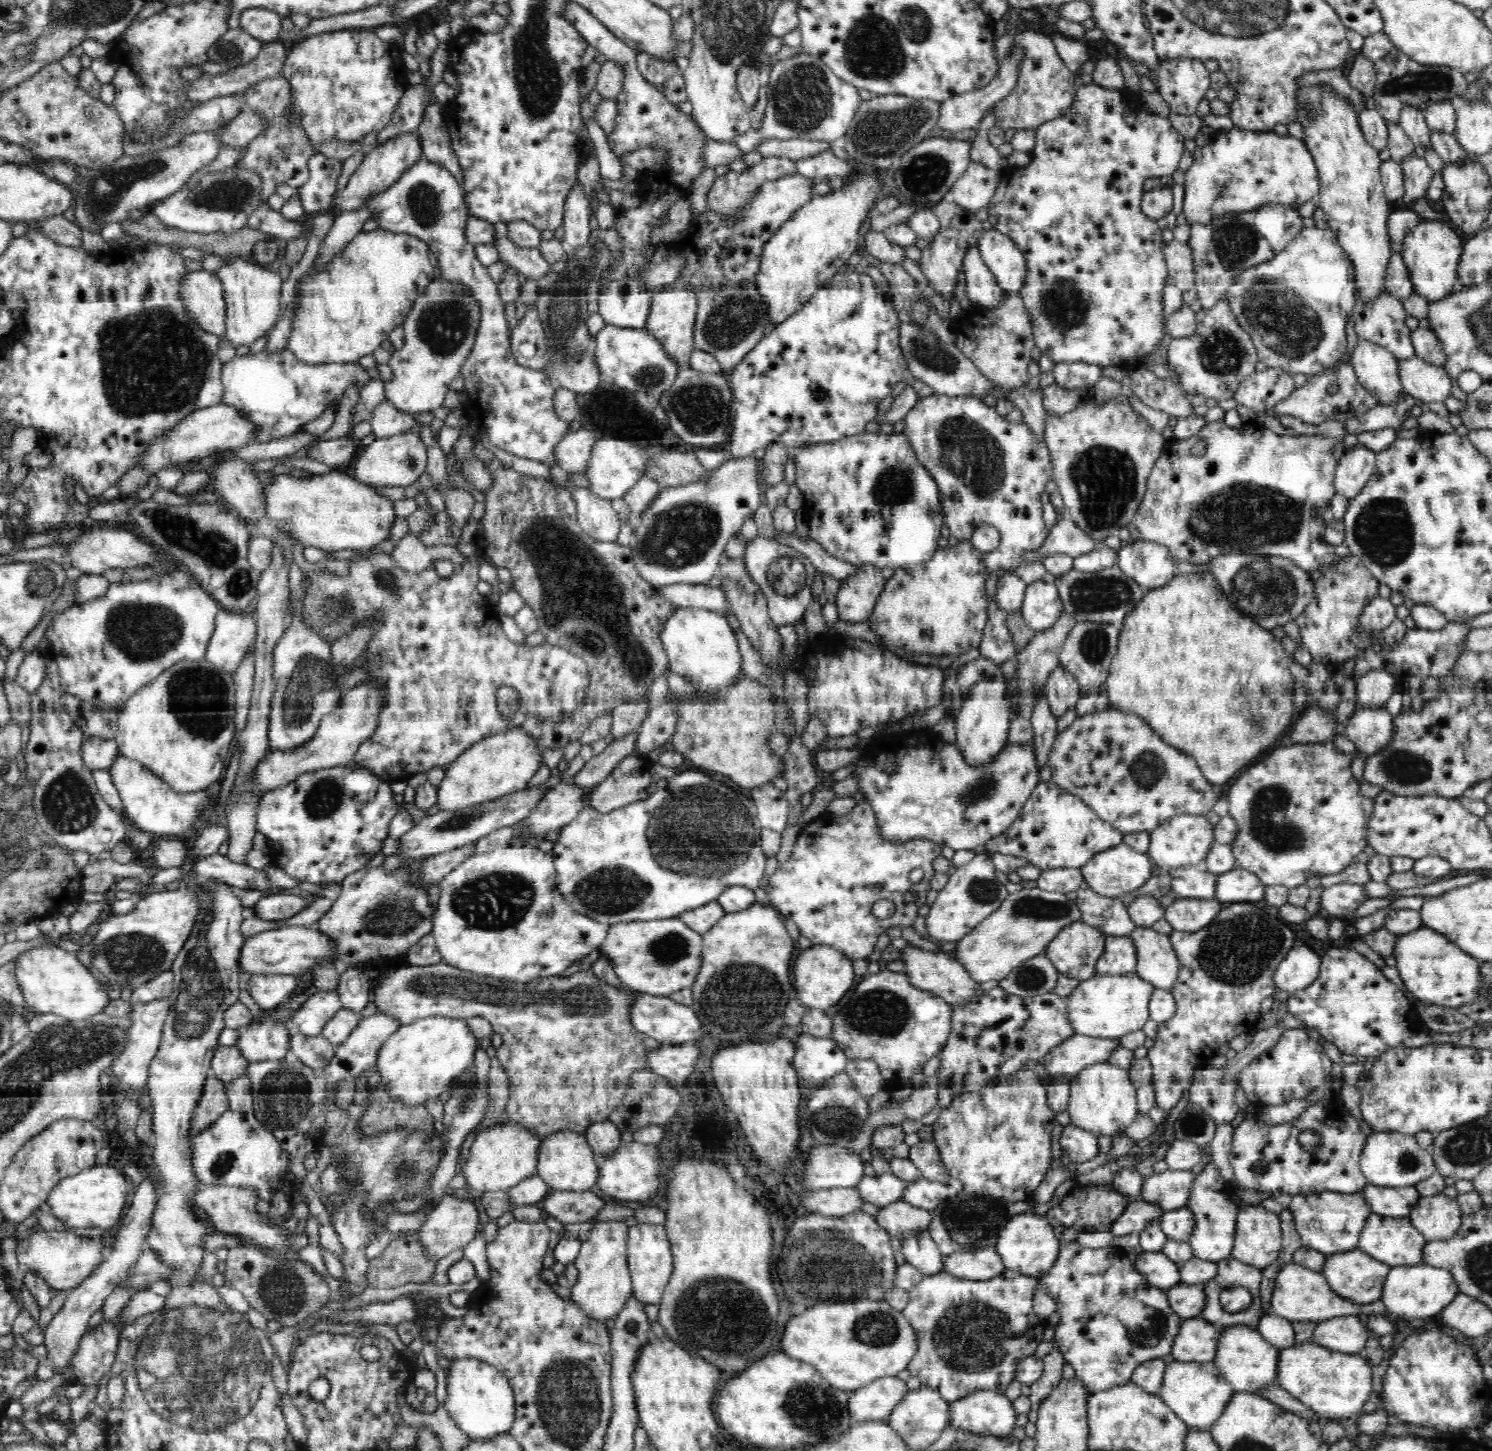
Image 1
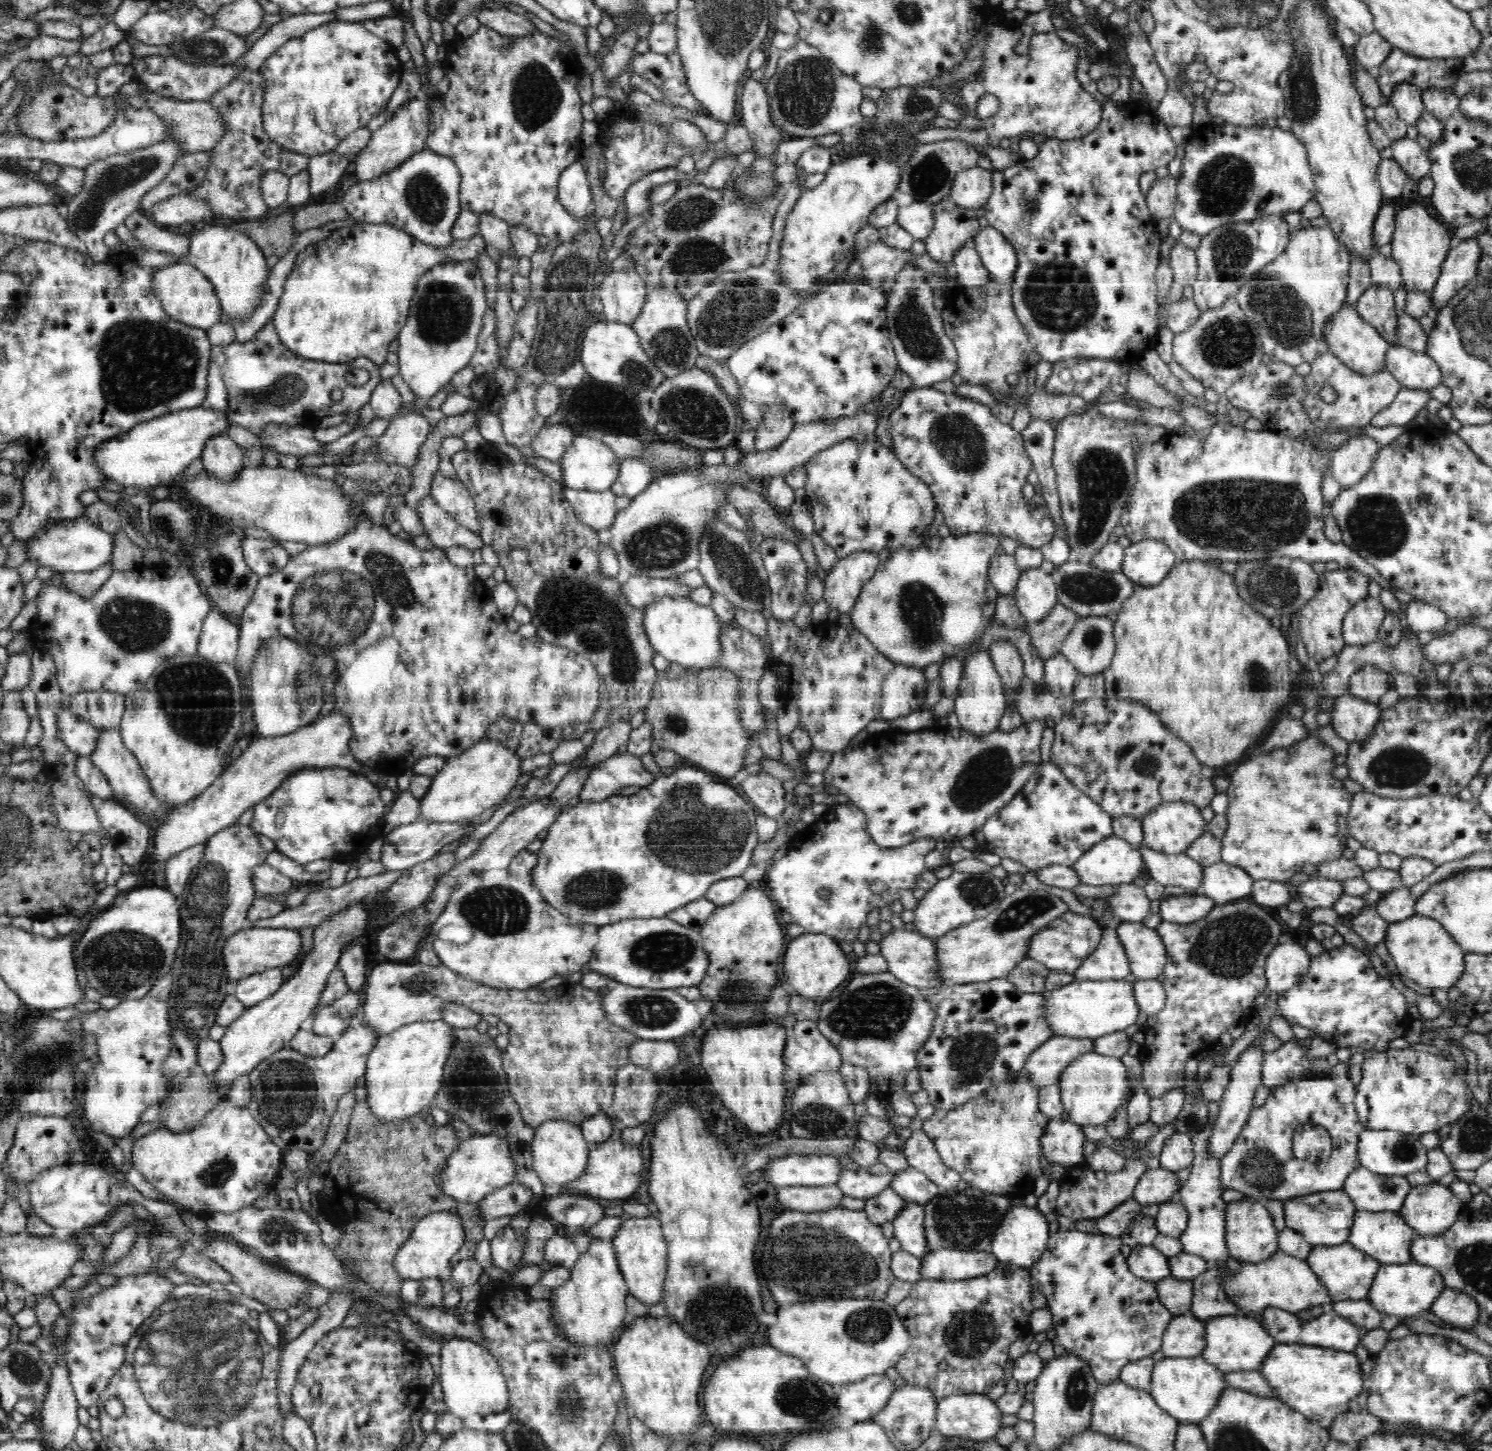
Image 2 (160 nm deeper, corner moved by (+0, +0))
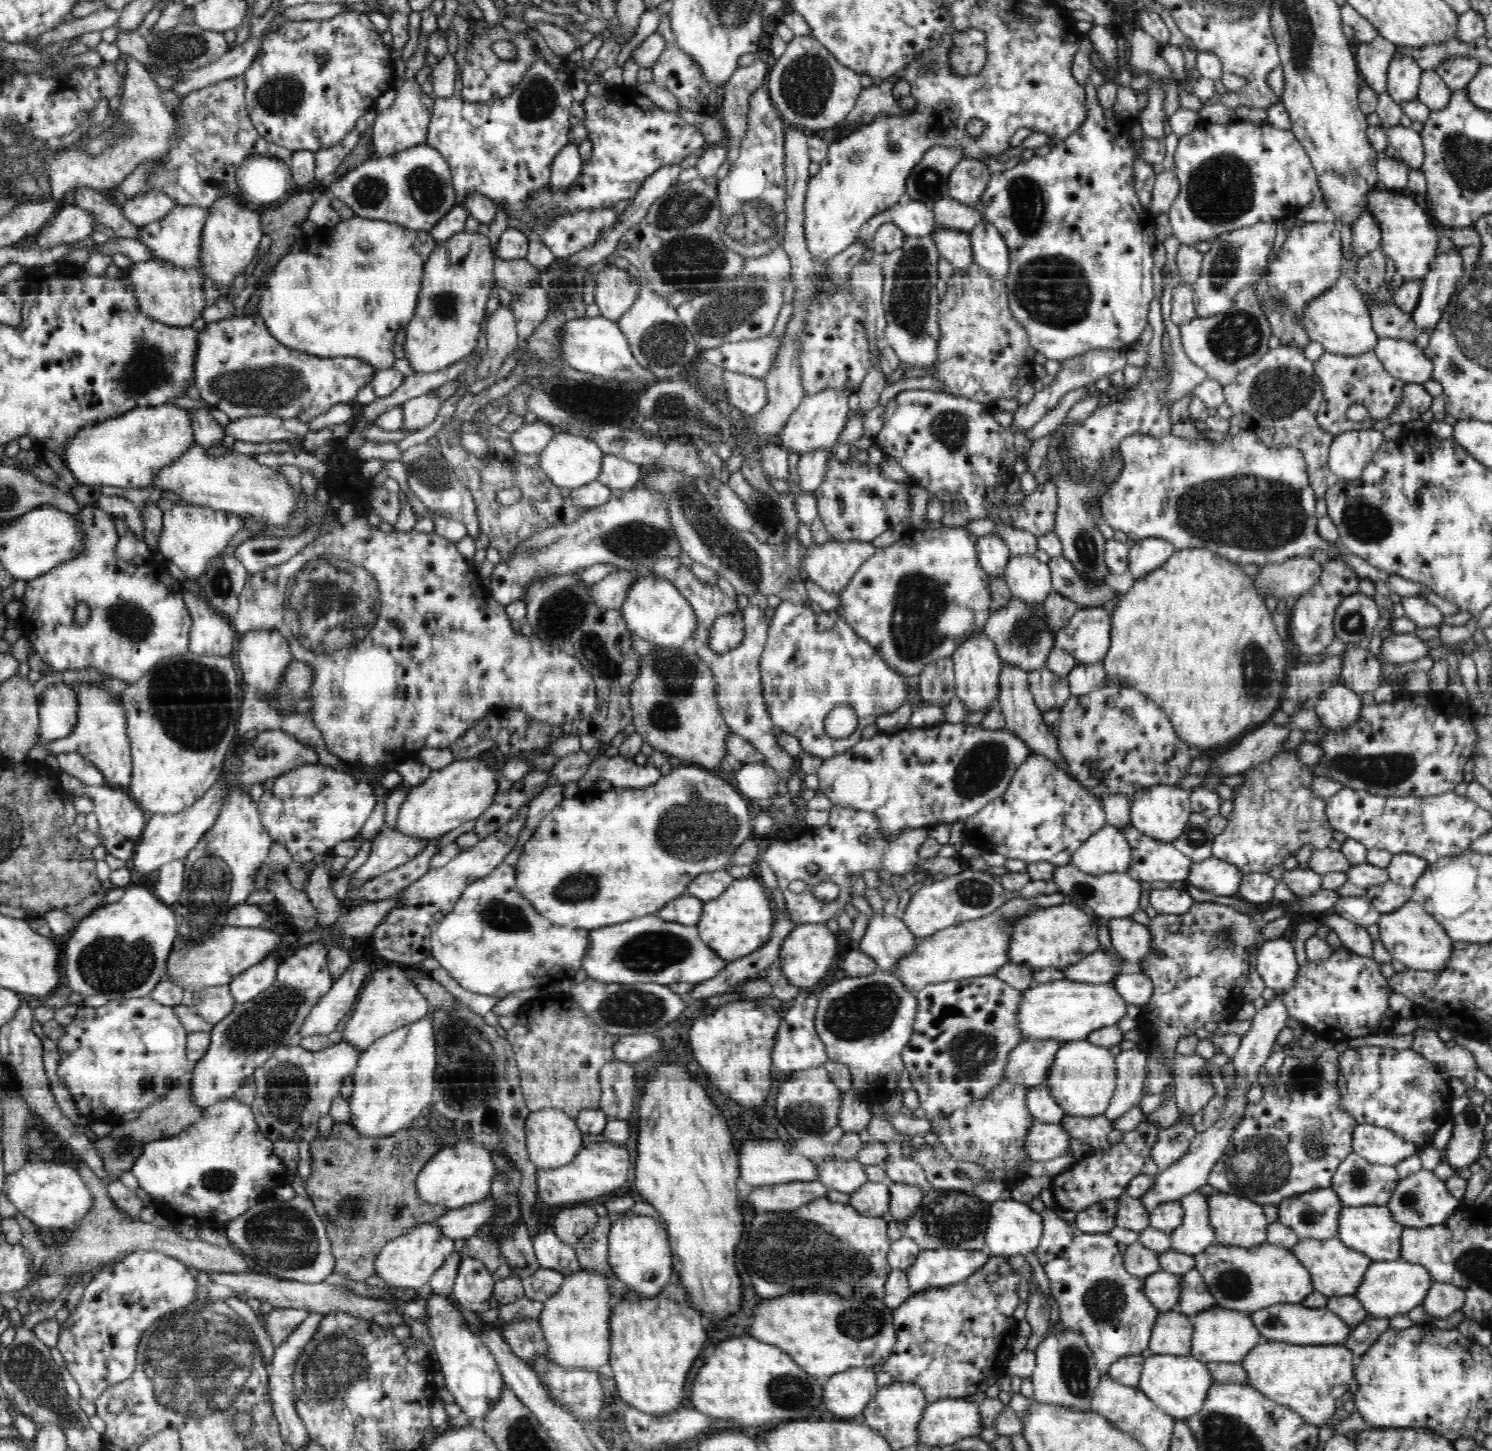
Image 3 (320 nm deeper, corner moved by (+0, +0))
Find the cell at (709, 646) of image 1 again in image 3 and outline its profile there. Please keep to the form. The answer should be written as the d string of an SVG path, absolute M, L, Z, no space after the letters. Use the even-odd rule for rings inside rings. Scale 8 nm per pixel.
M652 576L638 577L627 590L620 609L632 634L658 647L689 650L689 638L696 630L696 615L674 583Z

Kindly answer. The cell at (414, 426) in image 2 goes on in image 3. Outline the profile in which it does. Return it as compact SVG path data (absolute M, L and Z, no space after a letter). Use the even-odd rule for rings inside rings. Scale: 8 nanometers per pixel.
M436 389L407 400L402 408L404 409L404 425L400 431L405 429L415 432L428 426L438 416L440 406L442 403Z

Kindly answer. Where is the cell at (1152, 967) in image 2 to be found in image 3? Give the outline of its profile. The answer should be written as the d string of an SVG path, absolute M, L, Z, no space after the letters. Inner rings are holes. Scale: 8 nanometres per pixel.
M1132 918L1109 919L1107 925L1113 948L1126 962L1137 962L1140 966L1154 952L1151 931L1146 925Z

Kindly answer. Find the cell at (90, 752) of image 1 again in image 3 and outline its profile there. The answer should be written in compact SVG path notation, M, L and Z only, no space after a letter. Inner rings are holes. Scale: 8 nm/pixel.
M54 683L41 694L39 707L39 741L48 744L70 736L78 723L78 703L73 687Z

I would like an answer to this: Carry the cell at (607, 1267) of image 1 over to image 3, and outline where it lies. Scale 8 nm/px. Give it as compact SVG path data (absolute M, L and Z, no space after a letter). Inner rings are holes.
M579 1269L565 1277L560 1288L543 1302L540 1325L550 1344L550 1357L567 1368L596 1371L608 1364L611 1355L611 1316L613 1302L610 1279L603 1271Z

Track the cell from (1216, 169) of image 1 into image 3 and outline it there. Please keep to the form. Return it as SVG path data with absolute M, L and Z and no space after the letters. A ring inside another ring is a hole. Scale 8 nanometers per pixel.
M1242 120L1240 124L1201 123L1192 132L1179 137L1173 161L1176 178L1180 181L1180 192L1167 213L1172 235L1182 245L1190 247L1212 242L1218 236L1238 228L1295 216L1319 190L1316 169L1296 135L1291 130L1270 124L1258 125Z

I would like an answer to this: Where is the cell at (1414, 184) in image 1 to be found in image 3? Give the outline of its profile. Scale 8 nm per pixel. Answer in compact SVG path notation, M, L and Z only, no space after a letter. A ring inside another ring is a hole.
M1401 124L1388 127L1385 131L1391 152L1413 169L1422 168L1425 150L1420 133Z

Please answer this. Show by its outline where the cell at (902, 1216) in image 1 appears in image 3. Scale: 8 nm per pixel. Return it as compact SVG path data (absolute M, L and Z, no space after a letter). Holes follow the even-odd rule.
M866 1182L860 1186L860 1189L850 1194L849 1206L852 1206L857 1212L869 1218L882 1218L889 1211L890 1206L890 1188L887 1183Z

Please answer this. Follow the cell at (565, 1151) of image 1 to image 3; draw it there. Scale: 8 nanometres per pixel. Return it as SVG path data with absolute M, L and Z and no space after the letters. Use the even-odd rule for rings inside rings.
M553 1108L530 1111L525 1119L524 1130L529 1159L539 1170L566 1167L575 1160L580 1148L587 1143L583 1138L583 1132L577 1127L575 1119L570 1118L564 1111Z

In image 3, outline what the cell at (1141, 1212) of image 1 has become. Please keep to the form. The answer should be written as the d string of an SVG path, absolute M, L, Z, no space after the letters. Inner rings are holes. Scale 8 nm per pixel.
M1108 1200L1075 1214L1076 1219L1073 1224L1084 1233L1109 1233L1116 1227L1116 1214L1118 1214L1118 1204L1115 1200Z

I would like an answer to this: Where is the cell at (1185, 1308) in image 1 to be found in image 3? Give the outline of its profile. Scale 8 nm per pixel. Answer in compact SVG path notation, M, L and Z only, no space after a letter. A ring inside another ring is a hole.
M1166 1271L1154 1272L1143 1279L1143 1291L1160 1312L1170 1311L1178 1302L1181 1277Z

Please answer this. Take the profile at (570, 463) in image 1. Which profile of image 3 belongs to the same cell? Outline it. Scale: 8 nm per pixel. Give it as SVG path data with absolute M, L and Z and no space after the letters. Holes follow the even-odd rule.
M537 420L522 426L518 431L510 433L510 442L516 452L524 454L539 454L559 433L553 425Z

